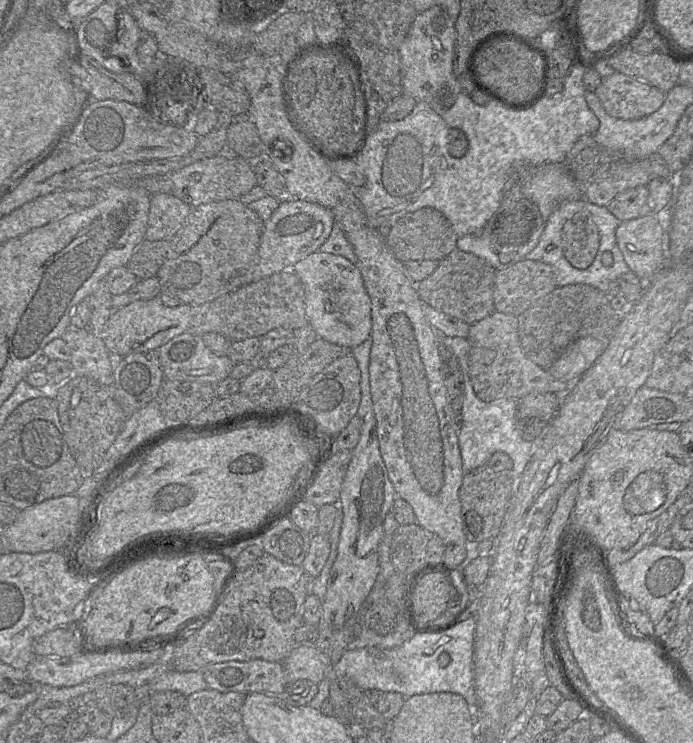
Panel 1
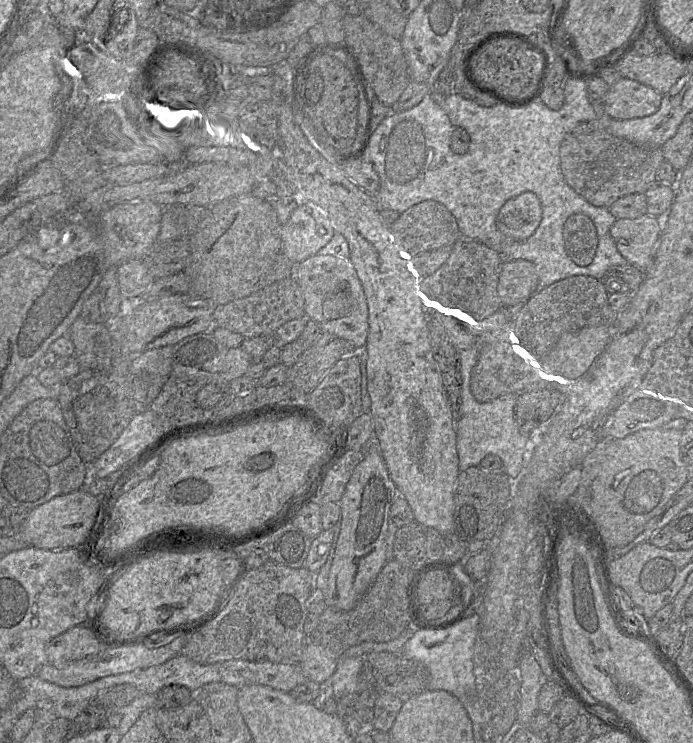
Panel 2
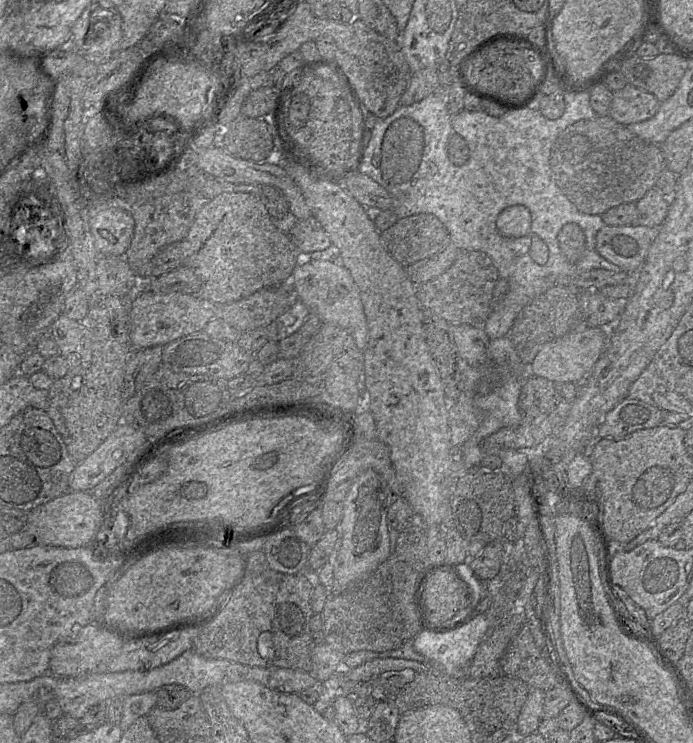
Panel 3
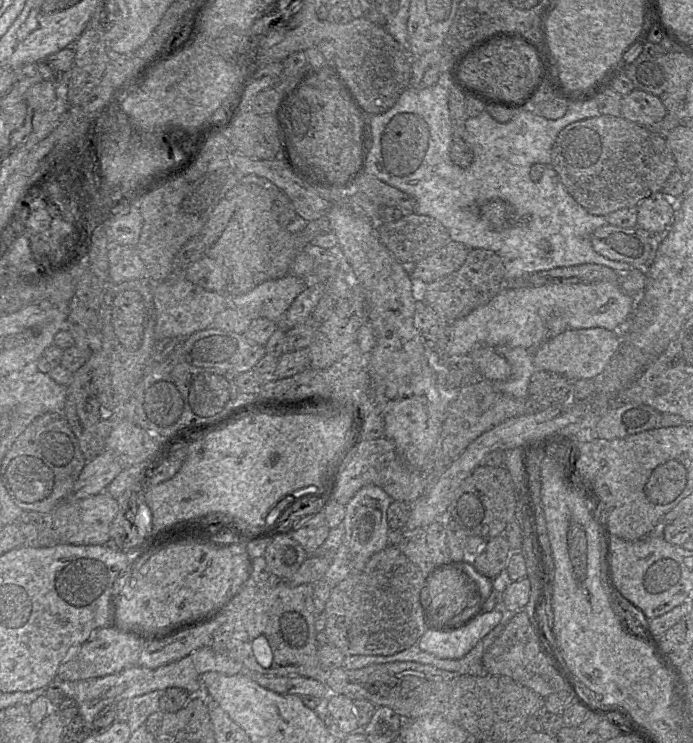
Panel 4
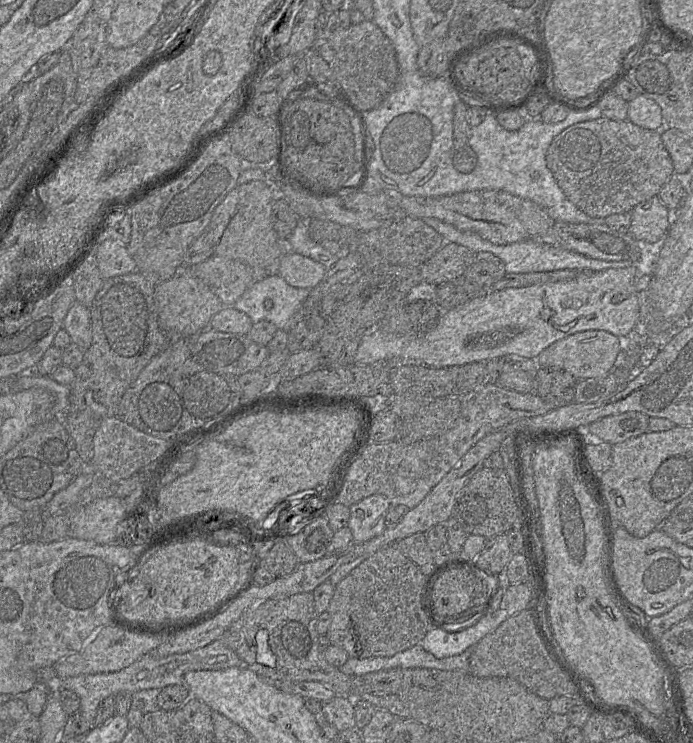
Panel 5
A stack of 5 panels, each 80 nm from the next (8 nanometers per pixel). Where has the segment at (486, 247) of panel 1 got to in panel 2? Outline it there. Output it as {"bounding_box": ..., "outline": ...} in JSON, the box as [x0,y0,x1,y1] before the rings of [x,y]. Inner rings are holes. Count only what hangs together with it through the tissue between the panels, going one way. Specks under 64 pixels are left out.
{"bounding_box":[494,192,541,245],"outline":[[[525,192],[503,205],[494,220],[494,233],[502,244],[519,245],[533,235],[541,216],[538,197]]]}

